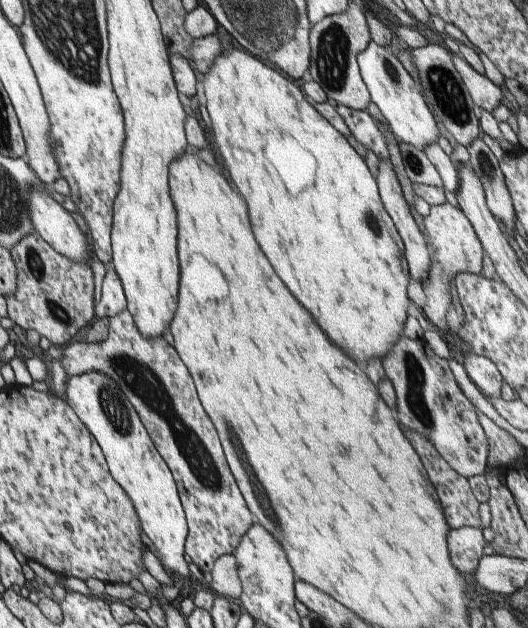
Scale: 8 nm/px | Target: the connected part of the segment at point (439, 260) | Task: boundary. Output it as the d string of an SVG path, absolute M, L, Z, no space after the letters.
M449 202L431 206L431 212L424 218L424 227L432 244L432 261L429 278L422 283L424 291L424 316L440 331L449 331L445 317L448 317L449 306L452 306L452 289L450 280L456 274L468 272L483 273L483 245L472 227L466 214Z

